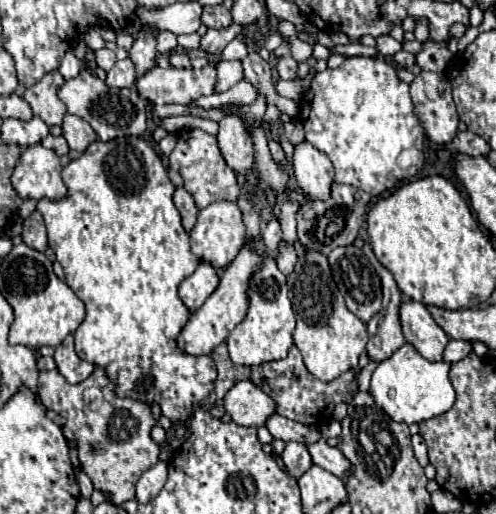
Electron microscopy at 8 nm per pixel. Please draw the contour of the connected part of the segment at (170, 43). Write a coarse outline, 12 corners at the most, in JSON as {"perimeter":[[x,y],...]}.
{"perimeter":[[170,31],[158,35],[158,51],[170,53],[176,49],[176,35]]}

